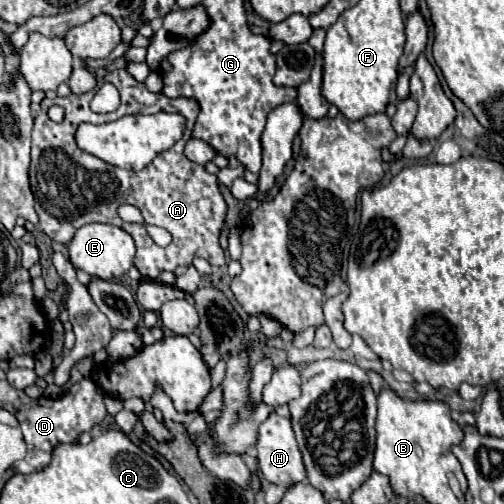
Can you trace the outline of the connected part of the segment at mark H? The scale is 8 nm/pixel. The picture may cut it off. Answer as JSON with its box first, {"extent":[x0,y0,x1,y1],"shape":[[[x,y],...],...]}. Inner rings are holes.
{"extent":[256,413,306,487],"shape":[[[272,413],[260,425],[260,437],[258,437],[256,449],[258,449],[258,471],[270,483],[282,485],[282,487],[290,487],[294,483],[304,483],[306,481],[306,467],[304,467],[302,453],[300,453],[300,447],[296,443],[290,419],[280,417],[278,413]]]}

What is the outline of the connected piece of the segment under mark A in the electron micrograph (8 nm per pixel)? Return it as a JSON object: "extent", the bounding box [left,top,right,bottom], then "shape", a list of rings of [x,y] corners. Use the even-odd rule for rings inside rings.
{"extent":[30,69,228,279],"shape":[[[126,69],[106,73],[102,83],[112,83],[118,89],[122,99],[120,107],[112,113],[102,115],[90,109],[90,101],[94,93],[98,91],[98,87],[82,95],[70,93],[68,97],[42,101],[42,111],[36,115],[34,129],[32,129],[32,163],[30,163],[30,185],[36,197],[36,213],[40,217],[40,227],[50,239],[68,245],[74,233],[82,225],[88,225],[88,223],[116,225],[124,229],[128,235],[132,235],[136,243],[134,267],[144,277],[150,277],[150,279],[156,279],[162,271],[174,271],[178,265],[188,267],[192,265],[194,257],[202,257],[210,265],[222,267],[226,263],[226,255],[224,255],[224,249],[220,247],[220,233],[224,227],[228,205],[218,189],[216,175],[208,173],[204,165],[192,163],[184,155],[184,145],[192,137],[192,127],[200,113],[198,103],[184,97],[170,99],[162,93],[150,93],[144,87],[144,83],[138,83]],[[52,105],[58,105],[64,109],[62,123],[54,123],[48,117],[48,109]],[[160,111],[184,115],[188,119],[186,133],[174,147],[160,153],[142,171],[112,167],[104,163],[102,159],[96,159],[94,155],[88,155],[86,151],[80,151],[80,147],[76,147],[74,135],[80,123],[100,125],[106,121],[116,121],[124,115],[134,115],[134,113],[148,115],[148,113],[160,113]],[[122,203],[138,207],[144,223],[122,221],[118,215],[118,207]],[[146,225],[164,227],[172,235],[172,243],[168,247],[158,247],[148,235]]]}

